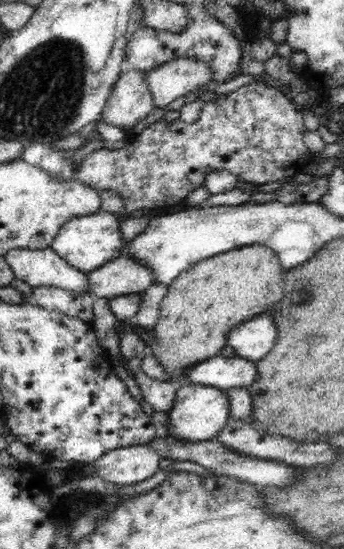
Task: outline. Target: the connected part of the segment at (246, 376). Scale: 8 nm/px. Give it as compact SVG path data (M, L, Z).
M237 355L211 357L186 373L185 383L209 385L219 390L249 388L258 377L257 364Z

